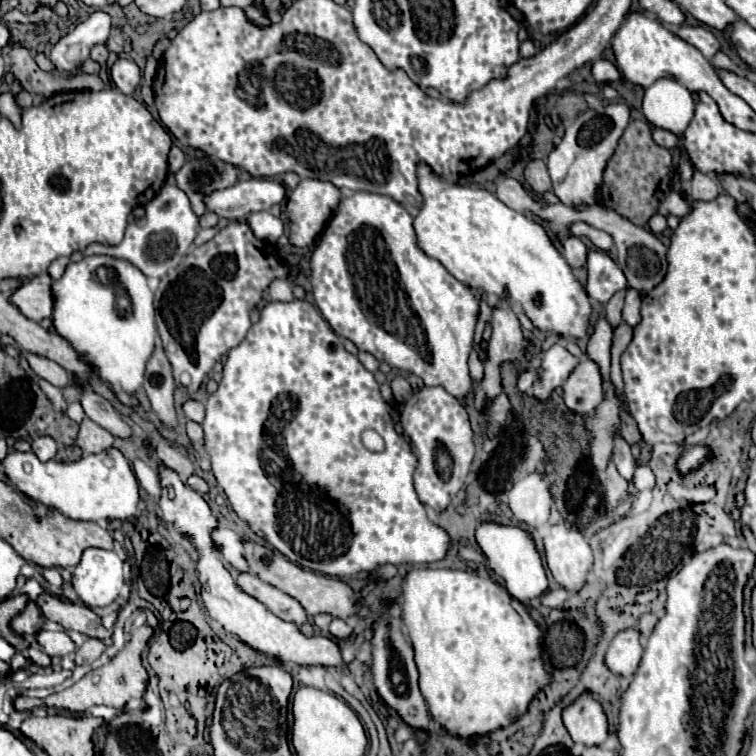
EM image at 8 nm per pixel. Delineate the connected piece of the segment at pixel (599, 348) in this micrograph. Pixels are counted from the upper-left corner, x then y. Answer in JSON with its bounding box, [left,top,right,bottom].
[588,317,612,389]

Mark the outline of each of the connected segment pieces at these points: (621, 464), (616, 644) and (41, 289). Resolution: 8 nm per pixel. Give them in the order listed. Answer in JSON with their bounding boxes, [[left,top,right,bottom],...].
[[612,439,634,481],[604,629,642,677],[12,275,54,321]]

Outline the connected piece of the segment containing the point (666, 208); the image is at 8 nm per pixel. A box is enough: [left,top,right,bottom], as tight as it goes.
[658,191,692,219]

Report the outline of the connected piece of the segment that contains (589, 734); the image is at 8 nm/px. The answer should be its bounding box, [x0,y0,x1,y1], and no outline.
[562,693,608,745]

